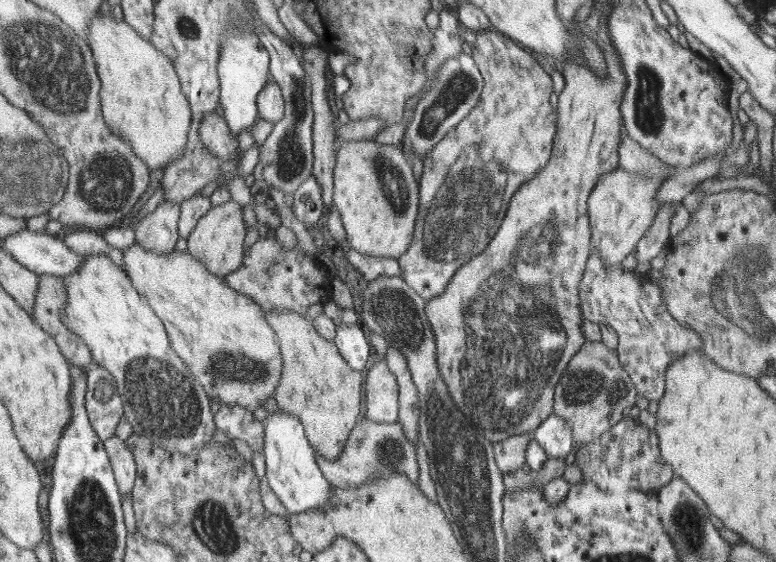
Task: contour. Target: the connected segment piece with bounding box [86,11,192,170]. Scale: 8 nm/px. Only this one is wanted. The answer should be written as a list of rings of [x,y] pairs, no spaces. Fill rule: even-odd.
[[[111,11],[110,16],[95,15],[86,35],[92,51],[95,52],[100,78],[103,79],[100,97],[103,98],[104,119],[108,128],[111,128],[114,134],[120,134],[132,146],[136,156],[147,163],[150,170],[166,169],[170,162],[178,160],[184,154],[186,136],[188,130],[191,130],[192,122],[189,100],[180,92],[179,75],[176,74],[175,65],[152,46],[149,40],[143,40],[138,32],[123,22],[116,11]]]

